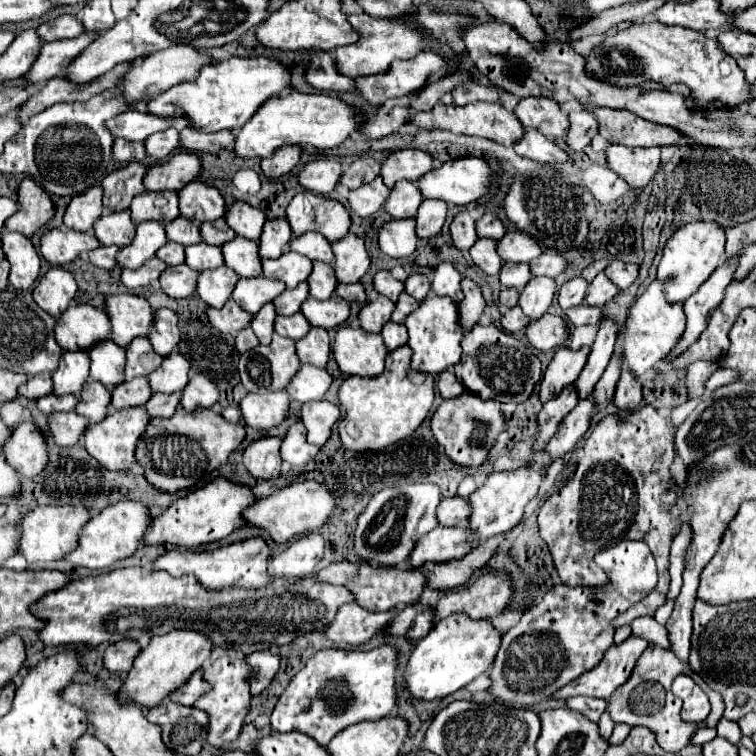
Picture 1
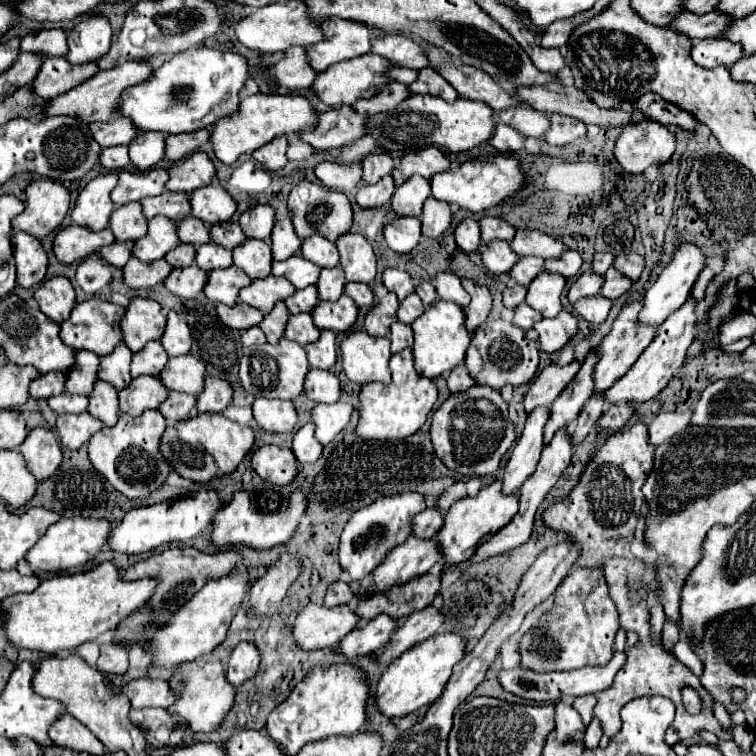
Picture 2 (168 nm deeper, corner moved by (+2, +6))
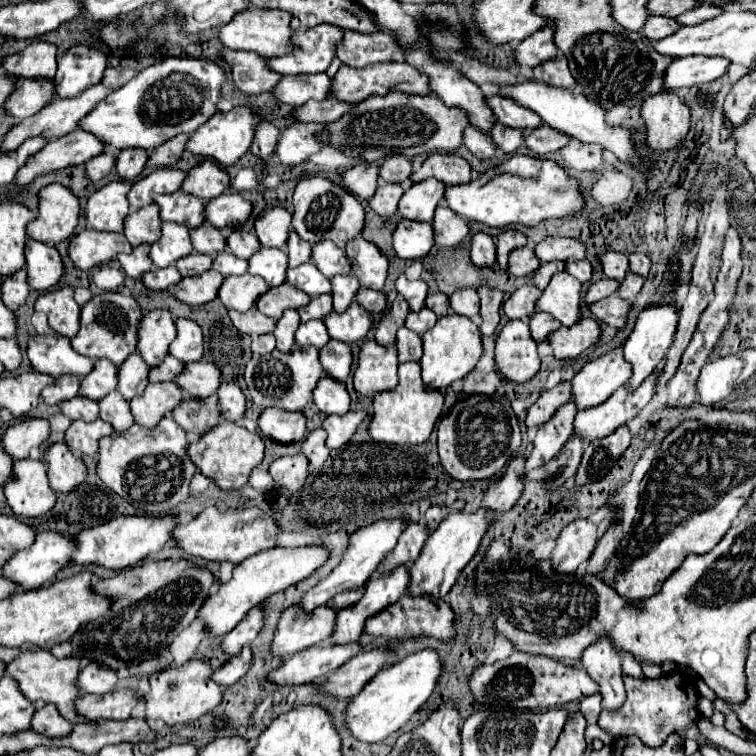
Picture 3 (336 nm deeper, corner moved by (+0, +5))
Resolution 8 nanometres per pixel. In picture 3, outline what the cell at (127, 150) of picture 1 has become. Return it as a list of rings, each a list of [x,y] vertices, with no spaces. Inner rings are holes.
[[[103,152],[87,162],[87,174],[93,182],[105,178],[115,168],[115,152]]]

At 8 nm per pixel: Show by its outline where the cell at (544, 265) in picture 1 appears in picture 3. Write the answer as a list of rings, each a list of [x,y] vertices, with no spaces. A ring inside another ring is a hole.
[[[567,260],[565,262],[565,272],[575,276],[579,282],[587,282],[593,274],[593,266],[589,260]]]

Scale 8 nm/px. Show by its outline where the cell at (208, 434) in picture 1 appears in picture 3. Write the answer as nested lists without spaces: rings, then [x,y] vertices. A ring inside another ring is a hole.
[[[219,420],[219,424],[211,428],[211,432],[205,432],[203,436],[199,436],[197,442],[187,446],[187,456],[191,456],[197,470],[203,476],[211,478],[221,490],[233,490],[247,484],[249,472],[263,460],[263,450],[263,438],[257,432],[249,432],[235,422]]]

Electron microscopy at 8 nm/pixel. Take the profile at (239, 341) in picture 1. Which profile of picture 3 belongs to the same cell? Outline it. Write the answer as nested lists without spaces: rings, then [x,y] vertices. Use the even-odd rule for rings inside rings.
[[[273,334],[257,336],[257,338],[253,338],[253,342],[251,342],[251,350],[257,352],[257,354],[267,354],[267,352],[271,352],[273,348],[275,348],[275,338],[273,338]]]

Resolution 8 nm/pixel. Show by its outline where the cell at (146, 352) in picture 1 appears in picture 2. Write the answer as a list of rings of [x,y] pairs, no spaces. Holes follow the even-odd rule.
[[[153,341],[153,343],[149,343],[149,347],[145,347],[145,351],[133,355],[131,377],[159,375],[167,361],[169,361],[169,355],[165,353],[163,345],[159,341]]]

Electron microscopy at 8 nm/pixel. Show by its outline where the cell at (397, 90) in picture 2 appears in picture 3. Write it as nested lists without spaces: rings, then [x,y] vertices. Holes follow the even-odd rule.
[[[323,100],[323,102],[309,102],[297,110],[293,110],[293,116],[301,122],[335,122],[339,120],[339,116],[347,114],[349,110],[353,110],[357,104],[343,104],[341,100]]]

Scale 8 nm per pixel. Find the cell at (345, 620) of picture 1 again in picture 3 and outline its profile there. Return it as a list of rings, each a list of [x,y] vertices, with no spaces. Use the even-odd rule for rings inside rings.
[[[291,606],[281,614],[271,650],[275,656],[293,656],[295,652],[301,652],[305,648],[331,640],[331,632],[335,632],[335,608],[319,606],[315,608],[315,612],[303,612],[303,608],[299,606]]]

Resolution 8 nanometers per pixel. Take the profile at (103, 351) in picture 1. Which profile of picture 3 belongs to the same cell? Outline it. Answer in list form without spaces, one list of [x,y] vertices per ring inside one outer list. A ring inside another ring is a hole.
[[[137,352],[127,356],[127,360],[119,366],[117,390],[123,394],[125,400],[131,400],[143,392],[143,388],[147,386],[147,372],[149,366]]]

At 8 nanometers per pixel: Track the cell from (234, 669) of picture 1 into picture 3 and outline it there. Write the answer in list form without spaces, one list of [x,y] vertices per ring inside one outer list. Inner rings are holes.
[[[189,660],[183,666],[171,666],[165,668],[149,678],[151,690],[145,694],[145,706],[147,706],[147,720],[163,720],[167,726],[175,724],[189,724],[199,720],[199,716],[211,712],[211,708],[217,708],[223,700],[223,690],[219,684],[211,680],[211,666],[201,660]]]

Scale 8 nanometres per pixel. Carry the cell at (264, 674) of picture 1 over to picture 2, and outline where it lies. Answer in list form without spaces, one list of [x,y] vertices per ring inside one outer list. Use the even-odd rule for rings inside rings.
[[[239,643],[233,649],[233,653],[225,665],[227,681],[231,685],[239,687],[241,683],[245,683],[247,679],[251,679],[257,673],[259,661],[261,661],[261,655],[253,643]]]

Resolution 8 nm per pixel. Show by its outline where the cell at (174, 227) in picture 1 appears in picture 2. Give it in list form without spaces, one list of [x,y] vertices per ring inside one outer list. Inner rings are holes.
[[[189,217],[189,219],[181,221],[179,227],[177,227],[177,235],[179,235],[181,243],[191,243],[191,245],[205,245],[205,243],[209,243],[211,235],[207,237],[207,233],[209,233],[209,229],[197,217]]]

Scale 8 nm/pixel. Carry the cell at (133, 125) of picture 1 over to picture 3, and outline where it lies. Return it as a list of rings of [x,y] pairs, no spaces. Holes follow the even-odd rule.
[[[77,128],[75,132],[61,136],[57,140],[51,140],[43,150],[39,150],[35,156],[29,158],[29,162],[19,170],[15,182],[19,186],[29,184],[35,176],[53,172],[65,166],[75,166],[91,160],[93,156],[101,154],[107,146],[99,144],[91,132],[83,132]]]

